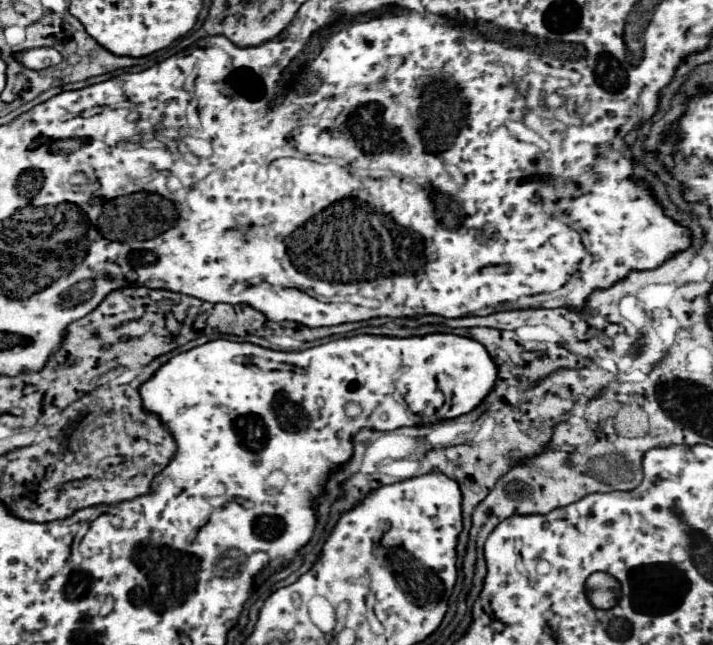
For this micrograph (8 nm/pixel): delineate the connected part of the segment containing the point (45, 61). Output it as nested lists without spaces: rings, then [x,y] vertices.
[[[37,47],[37,49],[27,49],[27,51],[15,53],[15,59],[27,69],[40,71],[58,65],[63,57],[53,47]]]

